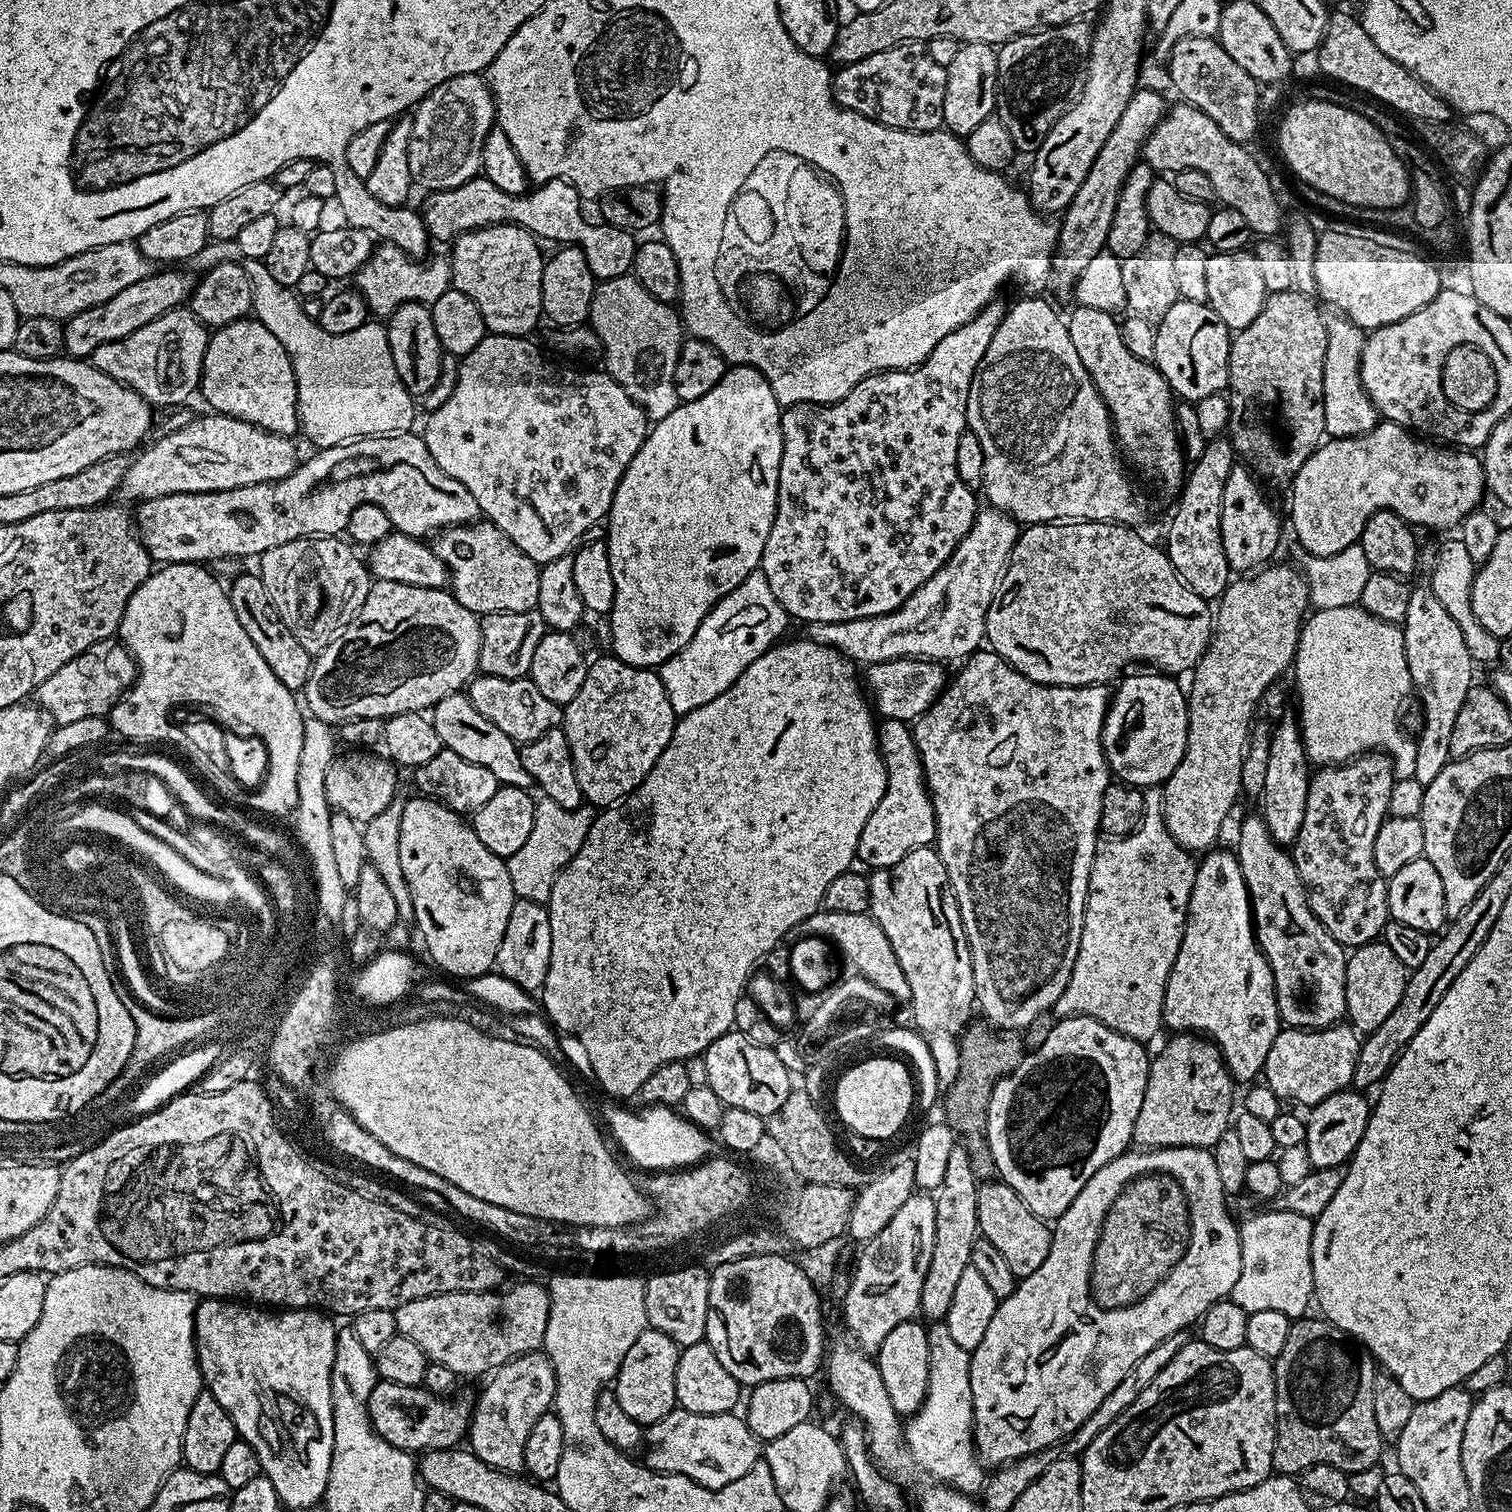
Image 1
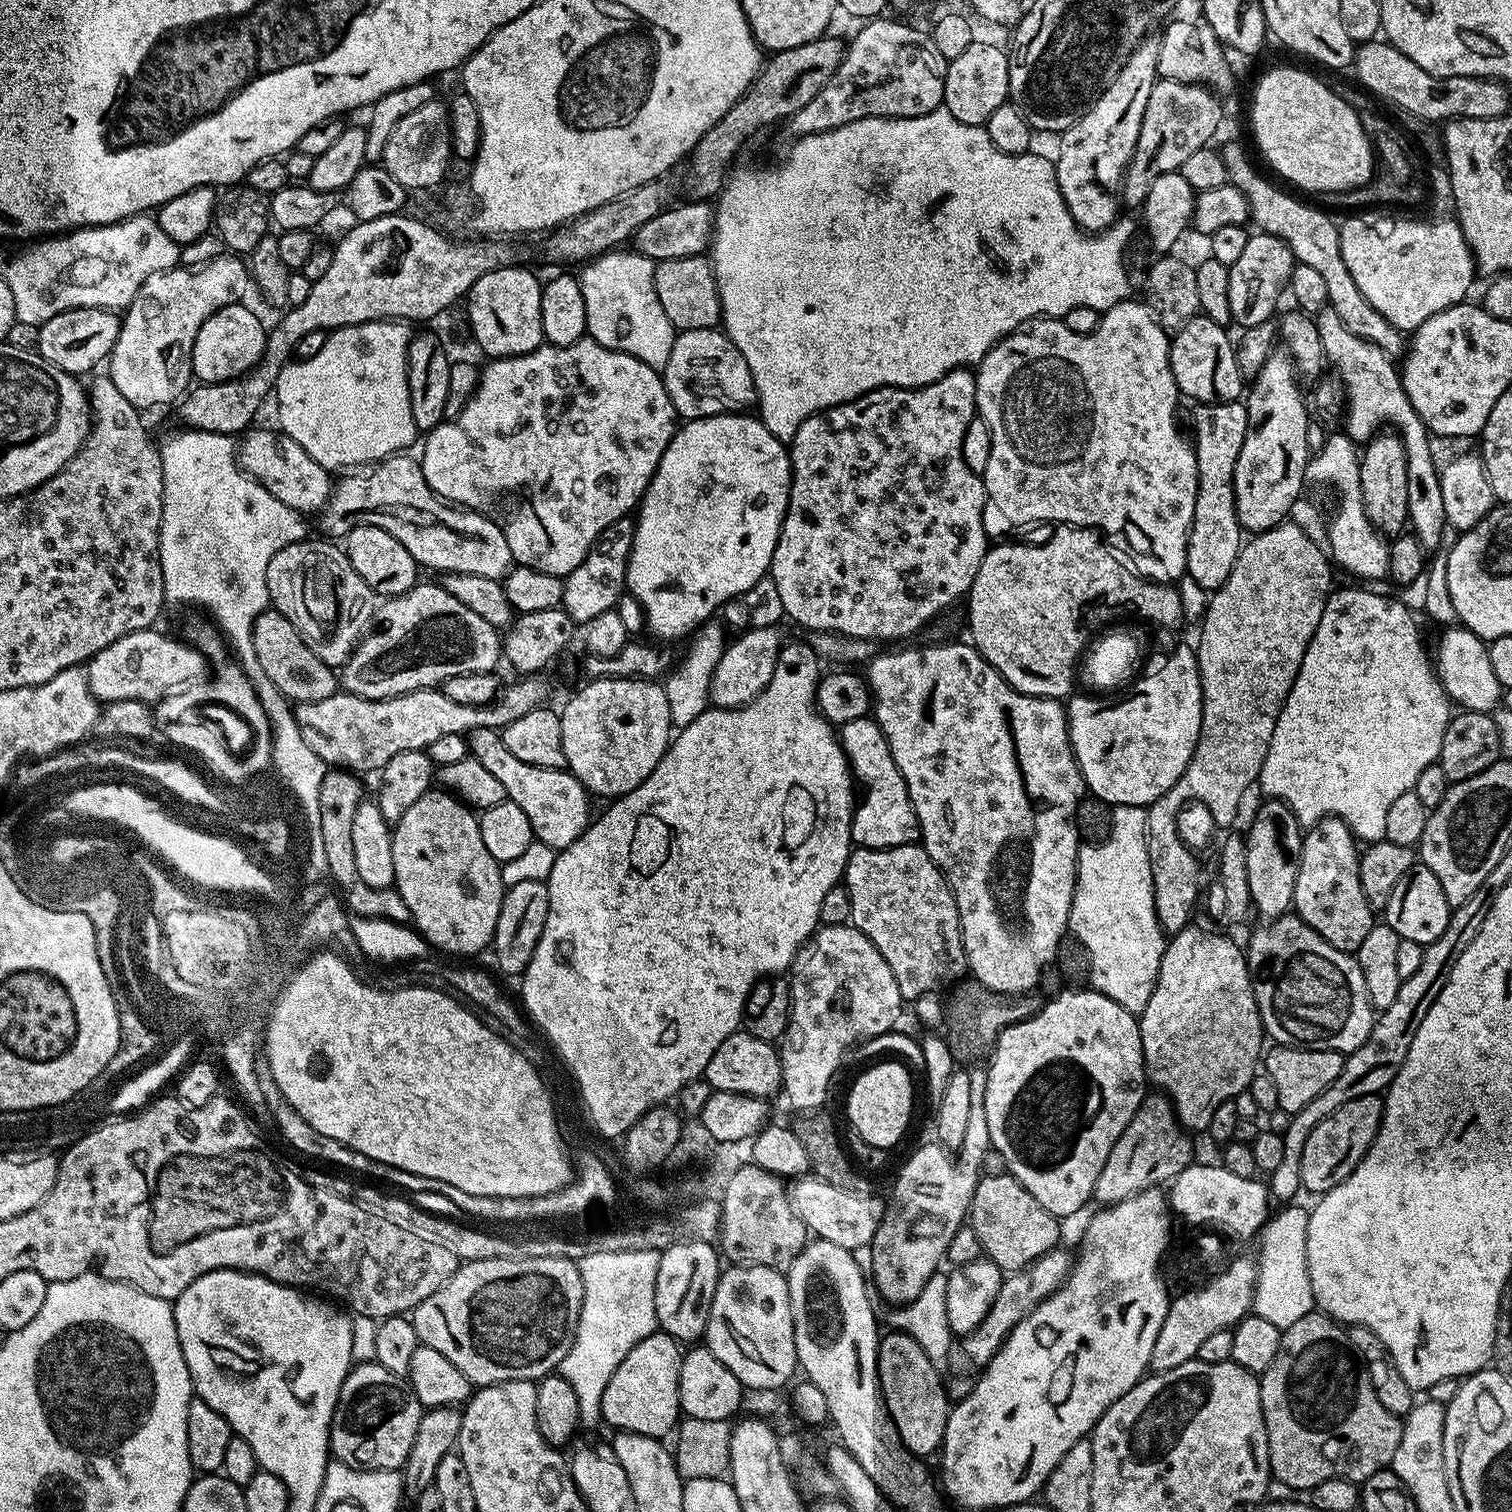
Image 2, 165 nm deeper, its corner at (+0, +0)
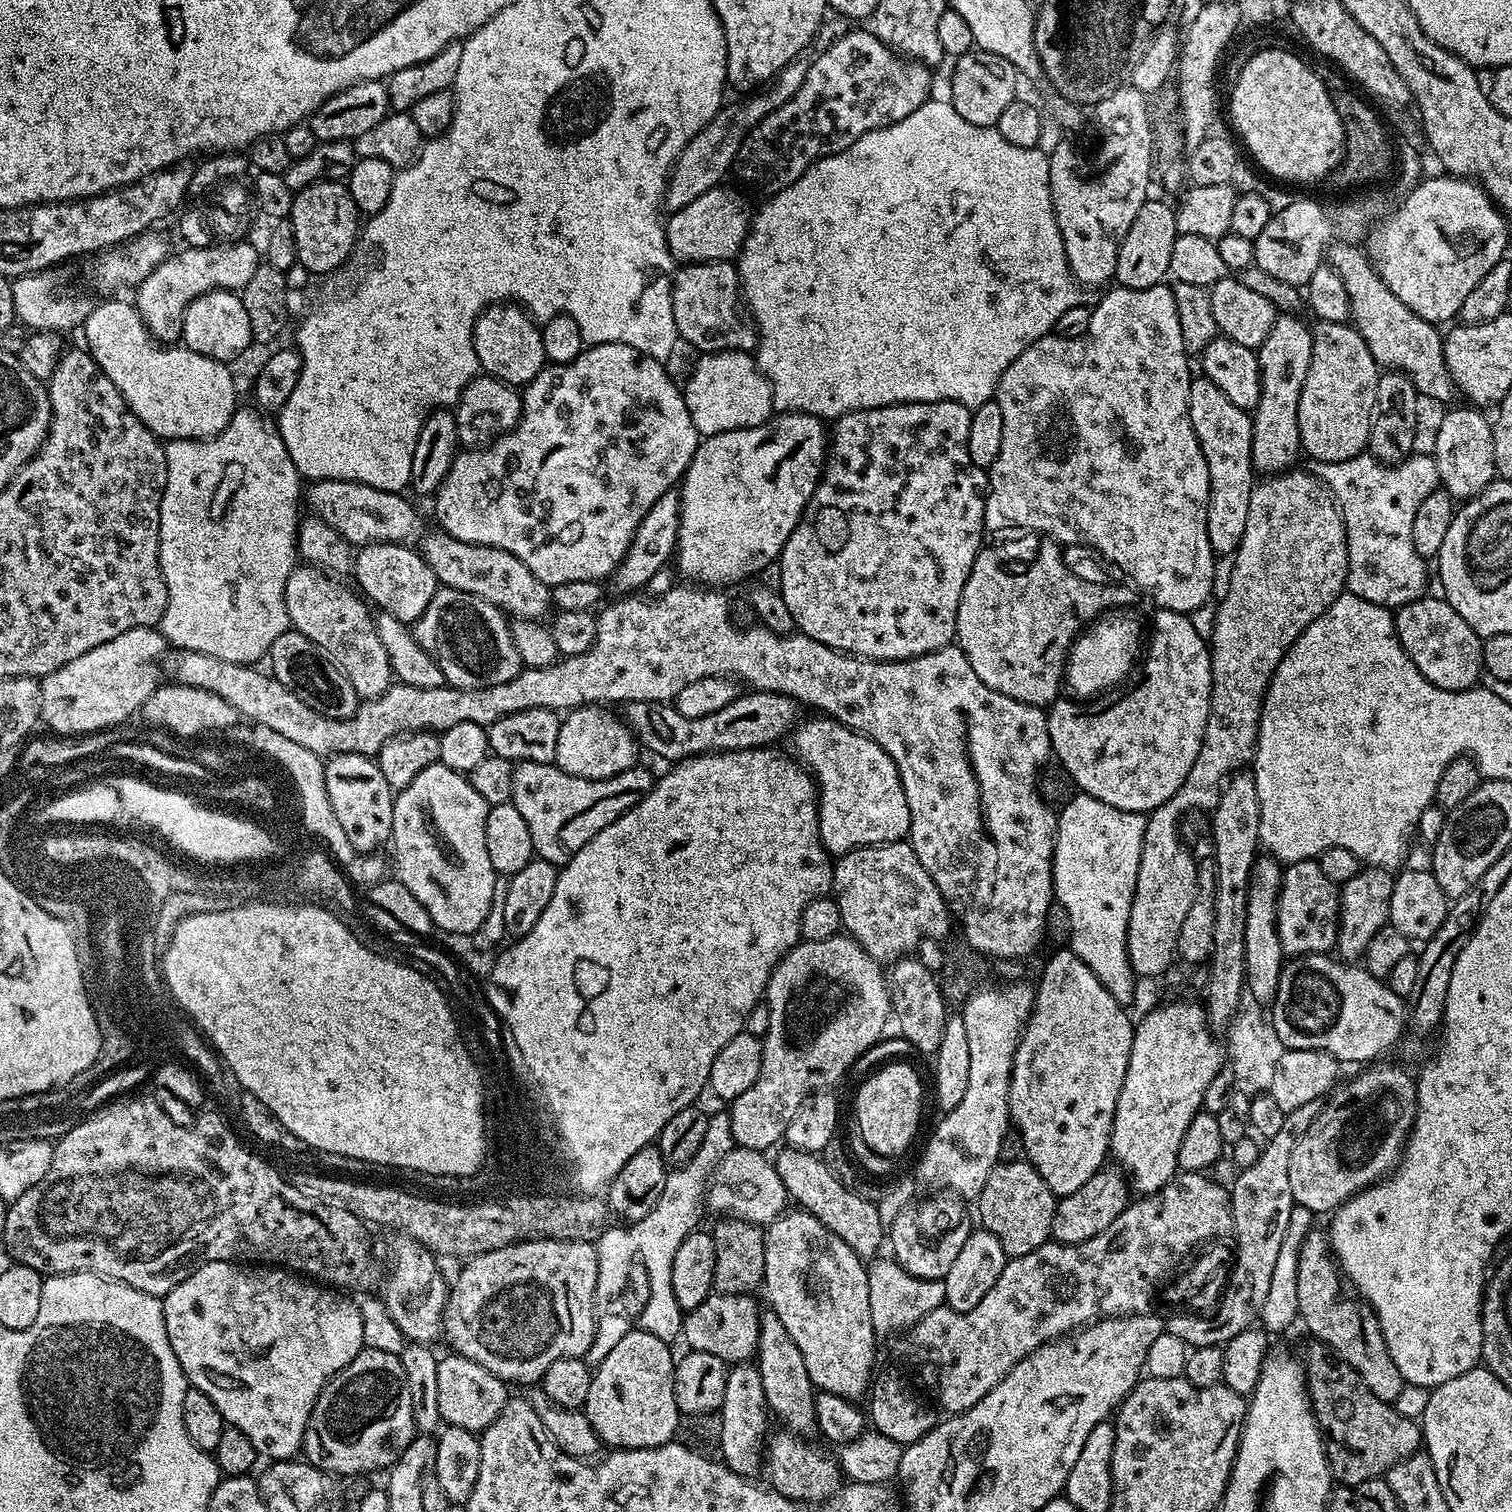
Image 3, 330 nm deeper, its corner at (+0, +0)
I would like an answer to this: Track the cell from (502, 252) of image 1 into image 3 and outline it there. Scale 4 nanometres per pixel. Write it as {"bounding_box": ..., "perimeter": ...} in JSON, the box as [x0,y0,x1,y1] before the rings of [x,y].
{"bounding_box":[472,307,546,386],"perimeter":[[[508,307],[512,308],[498,313],[496,320],[477,318],[472,327],[472,345],[480,367],[487,375],[498,378],[503,384],[523,386],[545,368],[546,357],[540,328],[519,307]]]}

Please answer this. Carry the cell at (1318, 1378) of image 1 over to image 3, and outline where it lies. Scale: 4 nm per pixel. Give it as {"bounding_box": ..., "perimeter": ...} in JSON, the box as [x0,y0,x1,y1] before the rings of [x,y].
{"bounding_box":[1302,1342,1421,1486],"perimeter":[[[1312,1342],[1308,1353],[1302,1356],[1302,1363],[1312,1412],[1324,1433],[1328,1467],[1341,1485],[1355,1486],[1383,1477],[1400,1460],[1421,1451],[1421,1425],[1373,1394],[1360,1375],[1327,1344]]]}

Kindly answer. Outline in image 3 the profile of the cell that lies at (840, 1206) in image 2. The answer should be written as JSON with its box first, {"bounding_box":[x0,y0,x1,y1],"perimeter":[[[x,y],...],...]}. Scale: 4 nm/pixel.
{"bounding_box":[706,1146,790,1226],"perimeter":[[[734,1146],[730,1150],[730,1154],[726,1154],[726,1158],[722,1158],[716,1164],[716,1169],[712,1171],[711,1177],[706,1189],[706,1204],[713,1208],[716,1212],[724,1212],[729,1217],[738,1220],[749,1220],[752,1224],[767,1226],[781,1215],[789,1207],[790,1197],[786,1186],[782,1186],[782,1178],[778,1178],[778,1170],[775,1163],[771,1159],[767,1160],[767,1155],[758,1150],[750,1150],[749,1148],[741,1148]]]}

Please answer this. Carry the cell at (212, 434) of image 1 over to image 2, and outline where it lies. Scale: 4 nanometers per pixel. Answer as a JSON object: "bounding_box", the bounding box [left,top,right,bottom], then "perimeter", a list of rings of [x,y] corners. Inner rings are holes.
{"bounding_box":[238,428,334,514],"perimeter":[[[256,428],[243,433],[242,439],[238,444],[238,463],[248,475],[254,477],[278,502],[286,502],[295,512],[301,514],[319,513],[328,501],[328,495],[331,494],[334,487],[334,480],[329,469],[318,466],[294,438],[272,428]],[[253,431],[253,432],[252,432]]]}

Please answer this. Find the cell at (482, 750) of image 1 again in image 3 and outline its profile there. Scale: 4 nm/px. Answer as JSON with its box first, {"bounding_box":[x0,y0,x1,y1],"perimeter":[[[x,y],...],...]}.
{"bounding_box":[510,760,654,866],"perimeter":[[[522,760],[512,770],[510,802],[518,814],[526,818],[526,826],[530,826],[533,853],[541,860],[563,866],[578,849],[590,842],[590,838],[594,838],[594,834],[598,834],[598,830],[633,808],[652,789],[653,783],[654,776],[642,766],[605,780],[587,780],[564,773],[555,763]]]}

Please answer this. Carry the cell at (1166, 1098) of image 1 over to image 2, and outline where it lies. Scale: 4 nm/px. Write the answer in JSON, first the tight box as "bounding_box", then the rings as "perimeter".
{"bounding_box":[1094,1095,1193,1205],"perimeter":[[[1145,1095],[1134,1118],[1130,1118],[1126,1130],[1122,1130],[1118,1142],[1114,1142],[1106,1158],[1106,1166],[1102,1166],[1102,1174],[1098,1174],[1094,1193],[1097,1205],[1117,1204],[1145,1192],[1148,1188],[1163,1185],[1163,1180],[1171,1181],[1183,1168],[1193,1163],[1192,1144],[1187,1140],[1189,1137],[1178,1127],[1172,1101],[1167,1095],[1155,1095]]]}

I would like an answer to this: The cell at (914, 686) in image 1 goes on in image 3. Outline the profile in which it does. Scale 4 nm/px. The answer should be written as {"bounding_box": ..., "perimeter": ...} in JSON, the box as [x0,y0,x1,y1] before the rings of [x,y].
{"bounding_box":[623,691,798,762],"perimeter":[[[745,691],[730,702],[730,706],[722,706],[722,710],[714,710],[714,714],[706,714],[706,718],[686,718],[678,714],[678,710],[668,702],[655,700],[627,701],[623,719],[631,728],[637,741],[656,756],[667,762],[688,760],[692,756],[703,756],[717,752],[737,752],[747,748],[767,748],[775,745],[789,735],[797,727],[796,711],[798,705],[791,696],[774,694],[773,692]]]}

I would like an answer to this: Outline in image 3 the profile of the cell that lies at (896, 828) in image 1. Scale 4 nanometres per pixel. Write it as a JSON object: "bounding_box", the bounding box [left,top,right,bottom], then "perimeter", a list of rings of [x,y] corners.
{"bounding_box":[791,718,911,857],"perimeter":[[[816,718],[791,733],[797,761],[814,777],[820,801],[820,841],[833,857],[856,848],[895,844],[911,833],[910,806],[890,754],[869,736],[831,718]]]}

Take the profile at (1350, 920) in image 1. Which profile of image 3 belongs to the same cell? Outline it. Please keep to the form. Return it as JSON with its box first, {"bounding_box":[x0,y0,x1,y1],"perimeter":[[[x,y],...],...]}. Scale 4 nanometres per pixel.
{"bounding_box":[1276,859,1342,957],"perimeter":[[[1319,859],[1300,860],[1283,869],[1284,885],[1280,888],[1276,924],[1280,941],[1289,957],[1304,956],[1307,952],[1327,953],[1336,946],[1342,915],[1342,892],[1320,863]]]}

